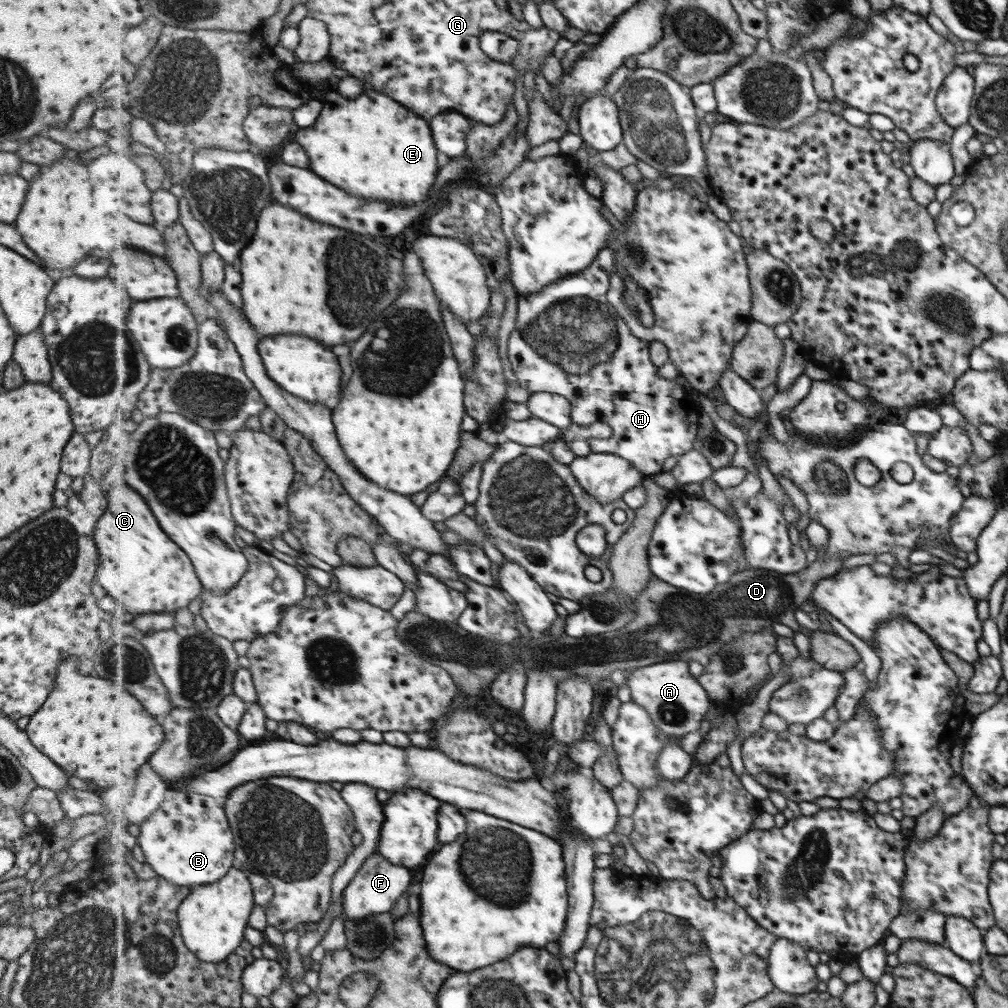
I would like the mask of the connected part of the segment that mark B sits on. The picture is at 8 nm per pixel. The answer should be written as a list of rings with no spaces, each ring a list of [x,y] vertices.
[[[172,790],[163,805],[141,826],[137,838],[147,863],[158,876],[179,887],[192,889],[217,883],[234,866],[234,830],[222,801],[211,796]]]

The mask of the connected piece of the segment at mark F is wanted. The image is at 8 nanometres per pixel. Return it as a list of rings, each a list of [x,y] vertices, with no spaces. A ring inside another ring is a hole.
[[[379,851],[365,859],[361,870],[343,892],[344,920],[367,919],[371,915],[392,912],[399,898],[410,887],[412,878],[417,874],[415,870],[406,866],[393,864],[386,856],[380,855]]]

